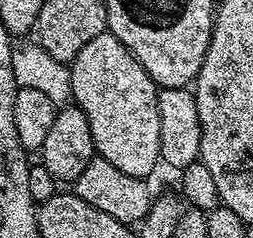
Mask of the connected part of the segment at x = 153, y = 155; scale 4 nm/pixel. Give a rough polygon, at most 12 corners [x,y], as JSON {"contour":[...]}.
{"contour":[[109,32],[69,63],[97,157],[149,179],[159,87]]}

